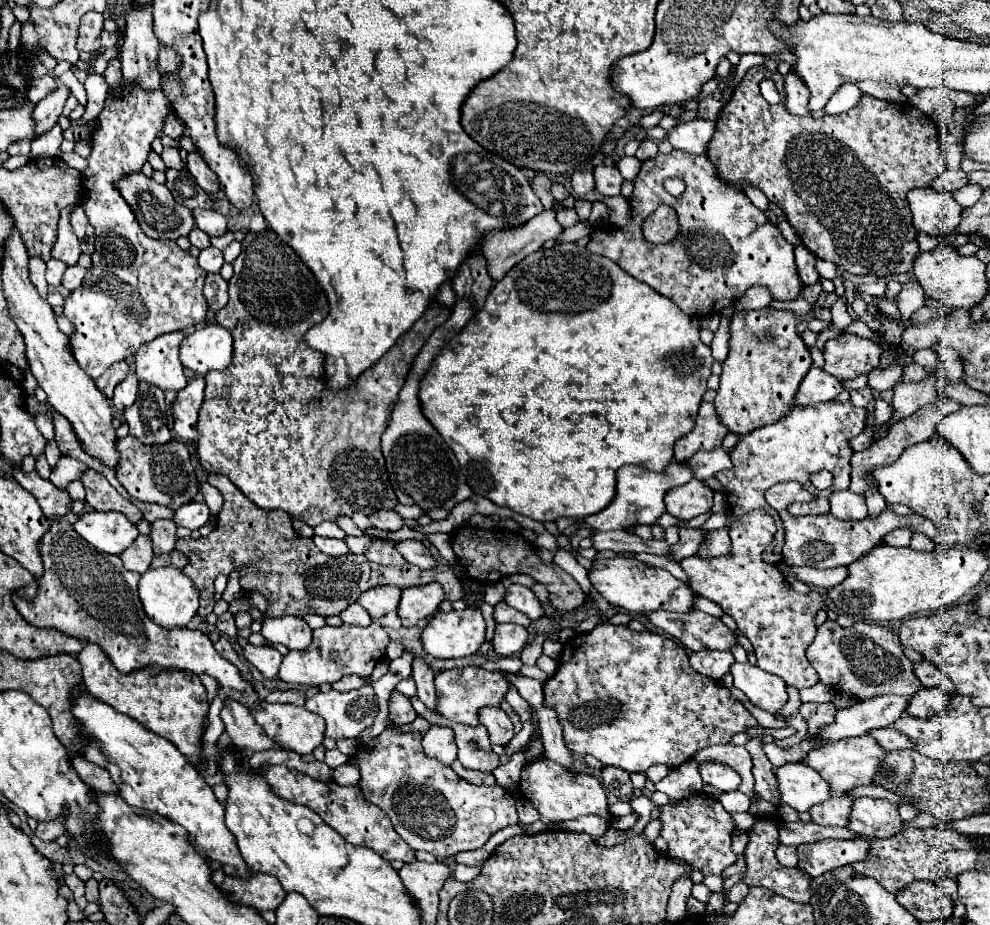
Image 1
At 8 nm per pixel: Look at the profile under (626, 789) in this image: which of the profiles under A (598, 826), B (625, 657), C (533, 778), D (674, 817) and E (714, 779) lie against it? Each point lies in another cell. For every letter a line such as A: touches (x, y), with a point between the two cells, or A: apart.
A: apart
B: touches (618, 768)
C: touches (603, 787)
D: apart
E: apart

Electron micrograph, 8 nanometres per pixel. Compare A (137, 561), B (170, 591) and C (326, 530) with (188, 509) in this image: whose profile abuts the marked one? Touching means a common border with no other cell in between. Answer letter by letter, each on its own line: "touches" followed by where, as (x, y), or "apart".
A: apart
B: apart
C: apart

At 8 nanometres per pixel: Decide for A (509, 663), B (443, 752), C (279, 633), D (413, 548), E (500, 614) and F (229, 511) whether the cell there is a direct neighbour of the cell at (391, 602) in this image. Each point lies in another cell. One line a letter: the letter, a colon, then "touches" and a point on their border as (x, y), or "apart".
A: apart
B: apart
C: apart
D: apart
E: apart
F: touches (380, 585)

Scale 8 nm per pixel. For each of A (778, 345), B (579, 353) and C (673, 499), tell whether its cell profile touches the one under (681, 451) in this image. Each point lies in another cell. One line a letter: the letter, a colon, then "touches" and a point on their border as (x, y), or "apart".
A: touches (718, 417)
B: touches (693, 424)
C: apart

